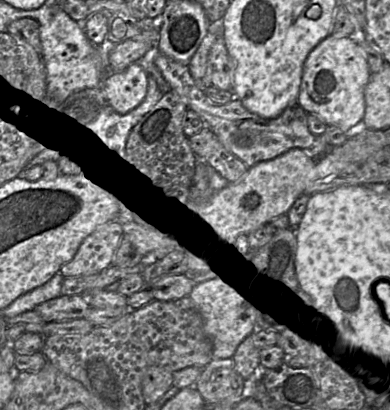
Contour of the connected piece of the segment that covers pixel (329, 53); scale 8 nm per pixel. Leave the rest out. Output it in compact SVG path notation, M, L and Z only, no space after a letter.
M331 34L320 41L307 56L296 104L307 114L316 115L327 126L336 126L347 133L364 117L364 89L371 74L357 37Z

